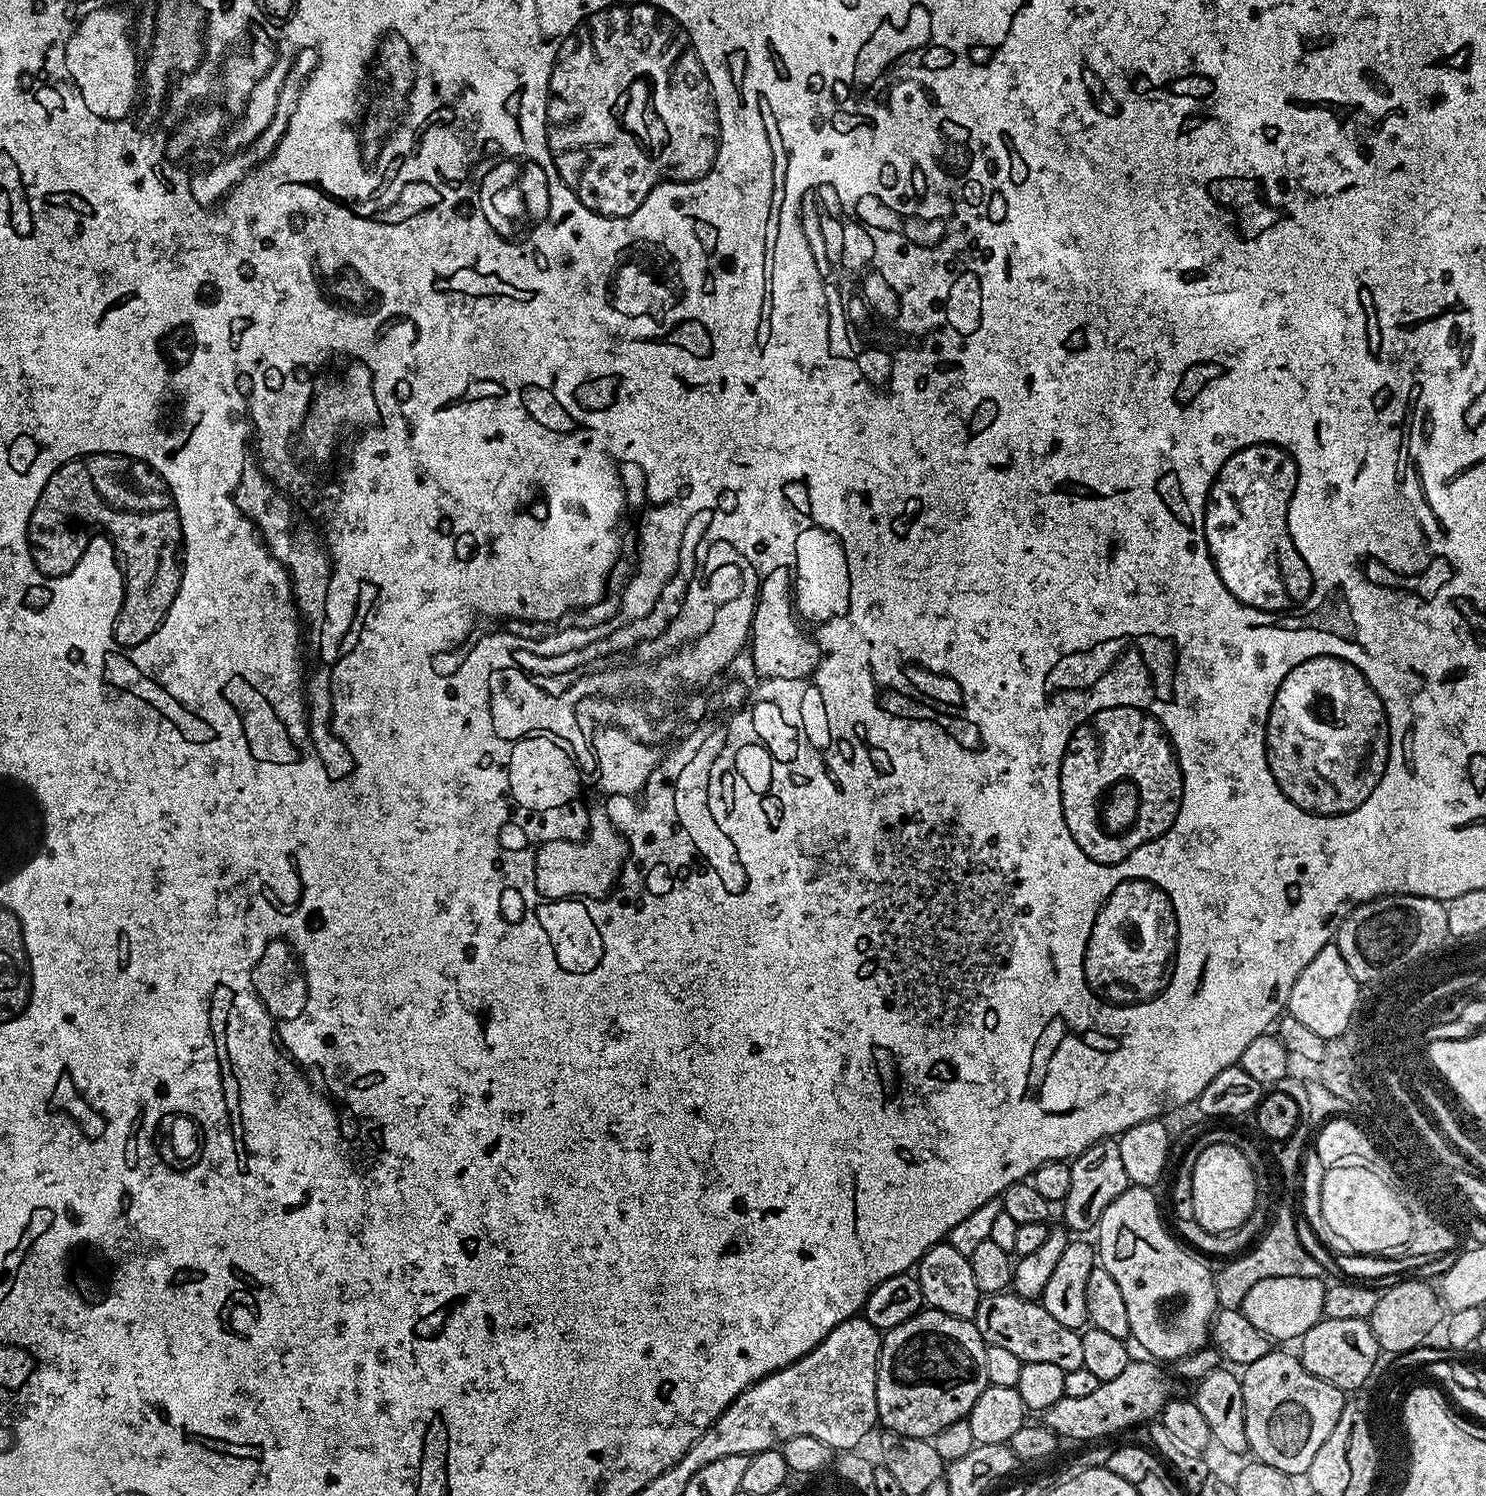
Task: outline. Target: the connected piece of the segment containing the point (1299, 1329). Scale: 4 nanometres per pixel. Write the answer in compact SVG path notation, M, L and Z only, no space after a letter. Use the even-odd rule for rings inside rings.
M1266 1278L1258 1286L1250 1286L1242 1311L1253 1326L1258 1326L1273 1341L1296 1342L1323 1317L1325 1287L1321 1278Z

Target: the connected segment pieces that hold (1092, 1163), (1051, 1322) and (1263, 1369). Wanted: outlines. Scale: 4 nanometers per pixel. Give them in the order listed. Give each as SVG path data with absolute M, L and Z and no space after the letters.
M1115 1139L1100 1140L1091 1144L1081 1155L1075 1157L1070 1164L1070 1190L1062 1202L1064 1208L1063 1227L1072 1234L1088 1234L1097 1227L1106 1214L1106 1206L1118 1198L1118 1194L1130 1187L1130 1181L1122 1166L1122 1150Z
M1011 1290L981 1295L974 1323L985 1345L1002 1346L1025 1364L1050 1362L1063 1372L1084 1367L1080 1332L1070 1326L1062 1326L1062 1322L1053 1318L1050 1310L1046 1310L1043 1303L1035 1299L1018 1296Z
M1273 1350L1267 1352L1258 1362L1247 1365L1243 1369L1242 1398L1246 1410L1246 1438L1251 1455L1259 1463L1274 1466L1274 1470L1282 1470L1293 1478L1303 1477L1307 1473L1310 1462L1314 1462L1314 1454L1330 1438L1330 1430L1338 1426L1338 1418L1346 1406L1346 1394L1338 1386L1326 1382L1322 1378L1314 1378L1310 1370L1302 1366L1302 1362L1292 1353Z

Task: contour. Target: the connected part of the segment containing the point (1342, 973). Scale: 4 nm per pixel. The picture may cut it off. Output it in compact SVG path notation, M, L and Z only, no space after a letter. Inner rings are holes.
M1335 942L1322 946L1318 954L1310 961L1310 966L1298 974L1298 982L1294 982L1294 990L1290 990L1287 1015L1298 1018L1306 1030L1314 1030L1323 1040L1334 1039L1343 1034L1346 1022L1350 1022L1353 1003L1362 995L1362 984L1350 974L1350 966L1346 966L1346 958L1338 950Z

